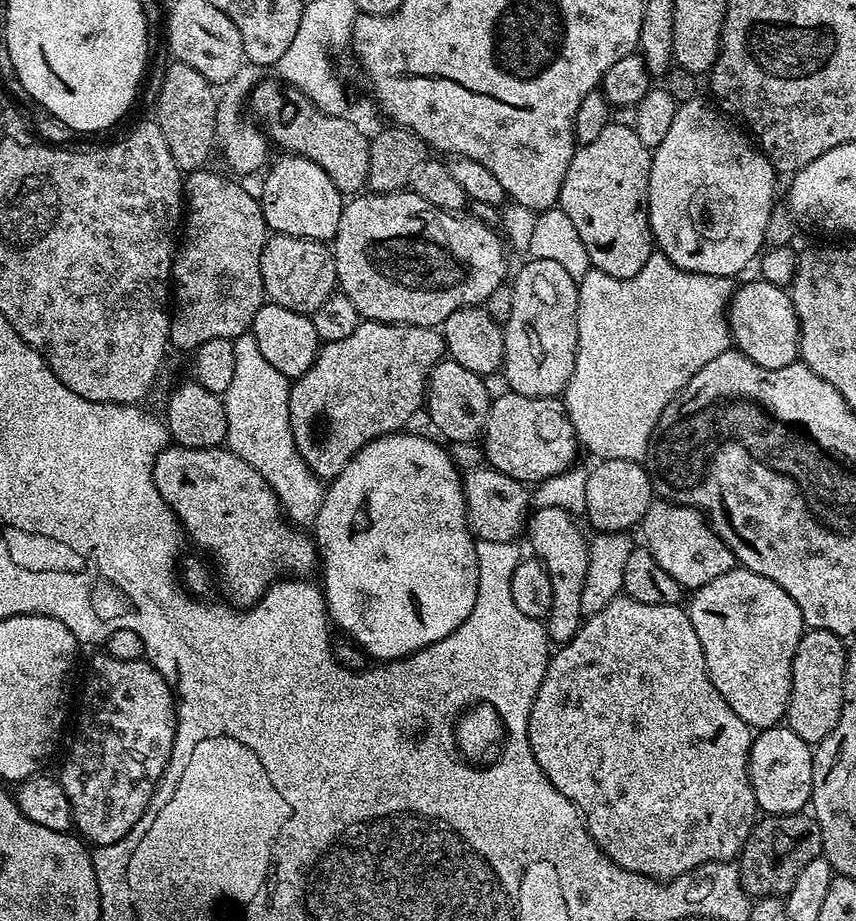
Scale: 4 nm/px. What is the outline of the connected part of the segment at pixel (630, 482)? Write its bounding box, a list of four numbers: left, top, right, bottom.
[585,459,654,532]

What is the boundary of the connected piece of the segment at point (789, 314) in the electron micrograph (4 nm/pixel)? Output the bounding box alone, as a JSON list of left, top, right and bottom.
[728,278,800,370]

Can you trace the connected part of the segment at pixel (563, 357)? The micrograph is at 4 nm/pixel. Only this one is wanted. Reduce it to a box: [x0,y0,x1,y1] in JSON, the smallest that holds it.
[502,259,578,398]

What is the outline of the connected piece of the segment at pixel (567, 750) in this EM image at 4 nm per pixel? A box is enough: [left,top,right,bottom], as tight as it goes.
[528,594,758,882]

